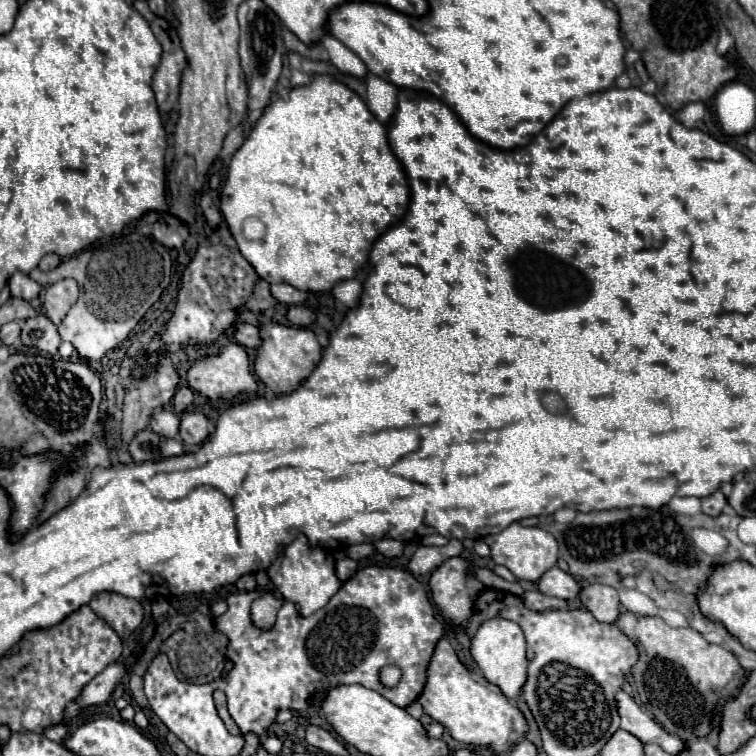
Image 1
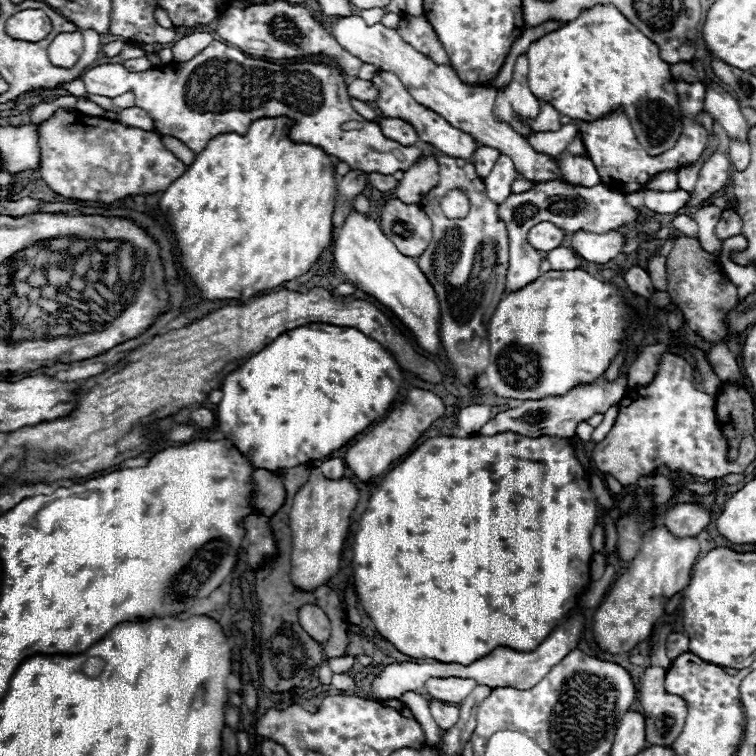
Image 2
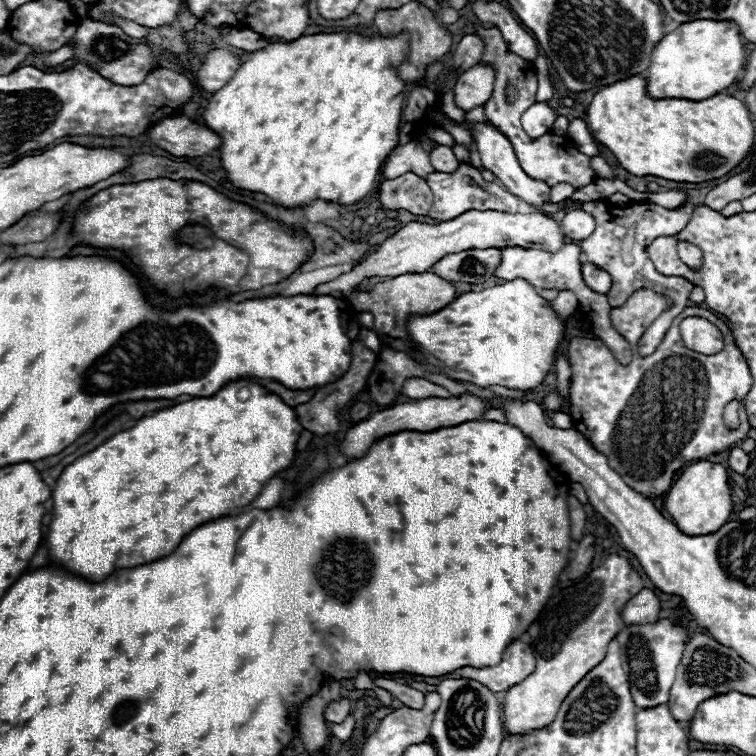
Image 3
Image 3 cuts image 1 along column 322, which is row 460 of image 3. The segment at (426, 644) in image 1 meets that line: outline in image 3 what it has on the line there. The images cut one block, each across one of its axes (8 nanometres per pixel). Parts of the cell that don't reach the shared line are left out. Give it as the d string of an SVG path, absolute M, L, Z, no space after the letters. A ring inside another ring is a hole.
M642 288L636 290L624 306L610 310L612 326L632 348L632 362L628 366L620 366L600 340L572 338L568 342L568 362L572 368L570 418L578 424L574 428L608 458L610 468L618 472L632 490L650 500L668 492L680 468L690 460L726 452L736 442L744 440L750 430L748 418L742 418L736 430L722 426L722 408L730 400L744 402L752 388L752 376L734 342L732 330L710 310L688 306L674 318L670 328L678 328L689 316L706 318L722 332L722 352L706 356L690 352L688 348L678 348L678 358L670 358L666 356L668 352L658 346L652 356L638 356L636 342L646 326L668 308L668 300L666 294ZM614 364L618 364L618 368L614 368Z

